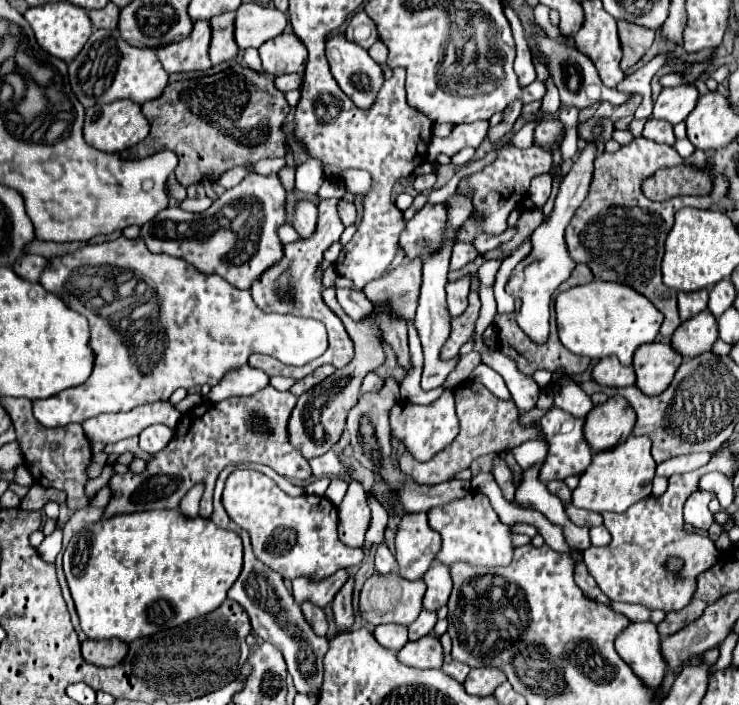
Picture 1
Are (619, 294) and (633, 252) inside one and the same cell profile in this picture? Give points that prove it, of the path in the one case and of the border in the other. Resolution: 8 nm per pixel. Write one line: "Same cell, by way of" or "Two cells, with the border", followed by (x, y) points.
Two cells, with the border (594, 280), (612, 281), (628, 285), (631, 289), (635, 289), (635, 291), (642, 293), (647, 299), (650, 299), (653, 305), (664, 315), (660, 333)

